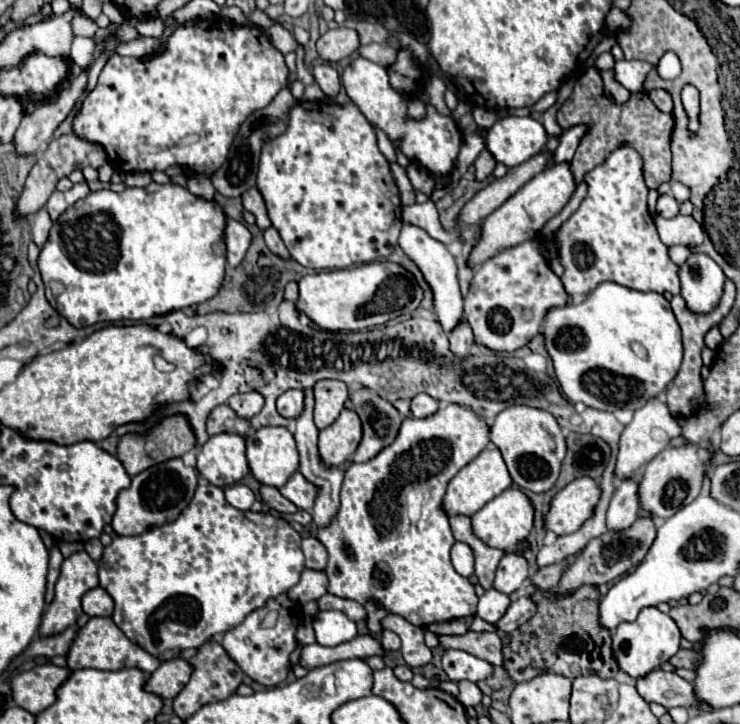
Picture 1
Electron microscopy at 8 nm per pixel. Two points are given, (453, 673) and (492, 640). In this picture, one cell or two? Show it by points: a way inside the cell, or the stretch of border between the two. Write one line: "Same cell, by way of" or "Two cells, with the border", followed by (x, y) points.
Two cells, with the border (445, 650), (458, 649), (467, 651), (467, 653), (479, 657), (479, 659), (488, 661), (493, 666)

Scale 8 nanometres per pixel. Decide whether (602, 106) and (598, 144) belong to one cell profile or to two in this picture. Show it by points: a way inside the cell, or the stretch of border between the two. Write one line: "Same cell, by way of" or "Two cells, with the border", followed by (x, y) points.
Same cell, by way of (602, 135), (600, 144)

